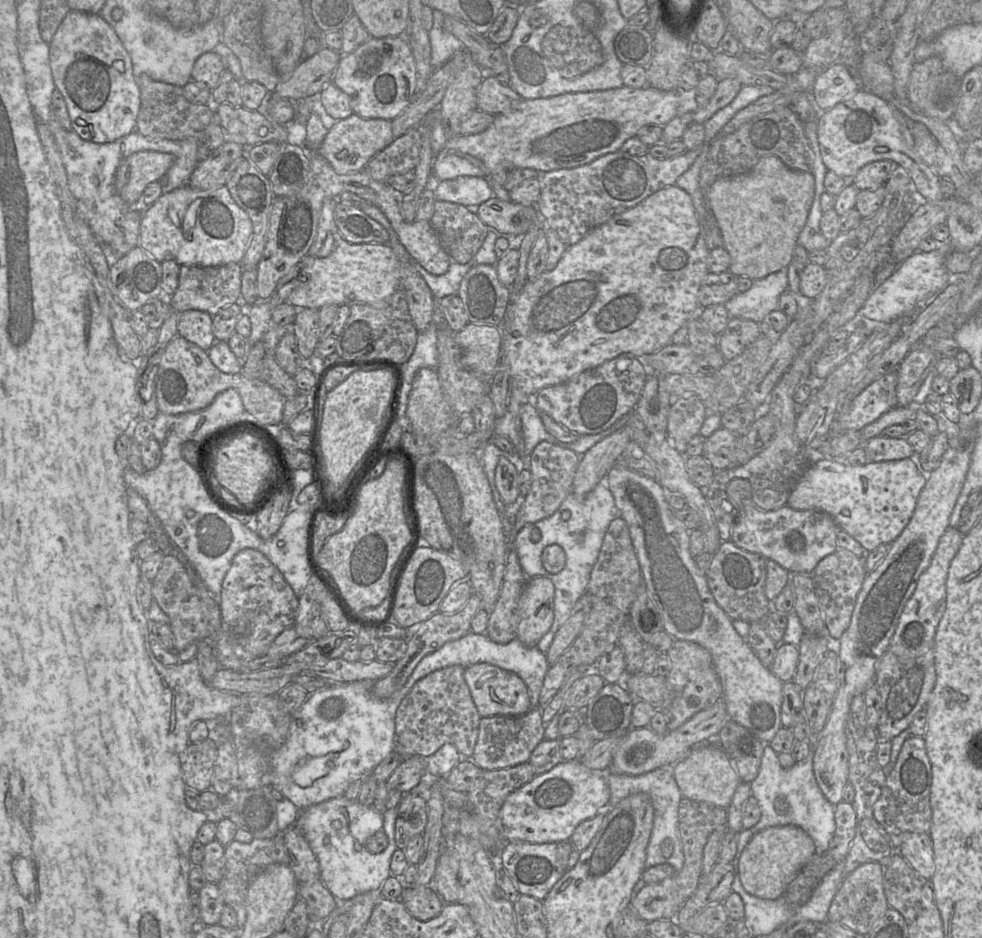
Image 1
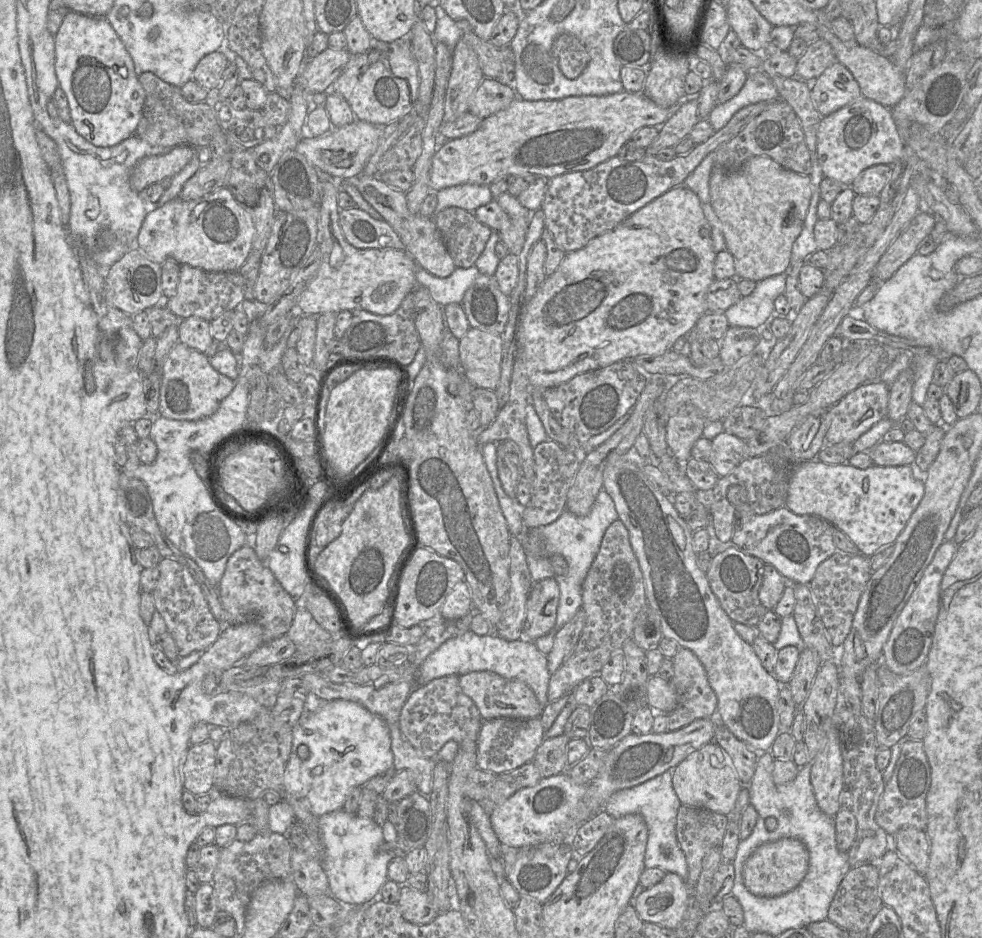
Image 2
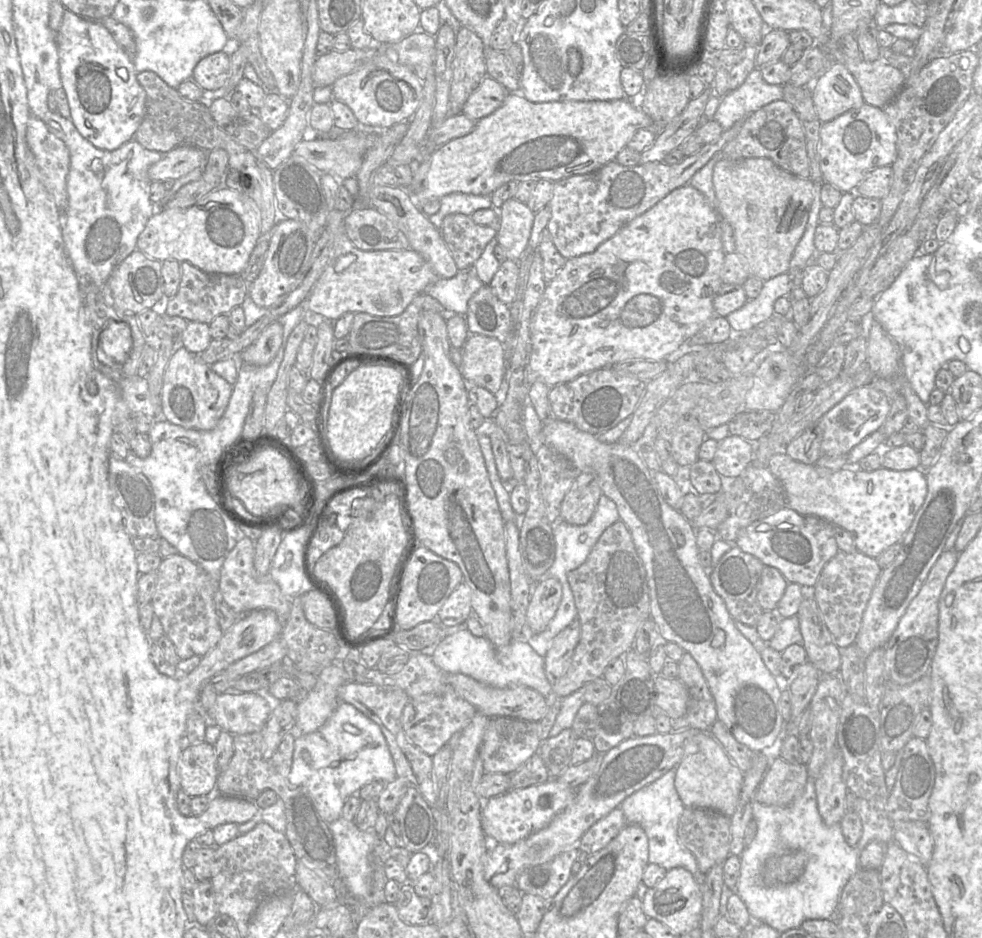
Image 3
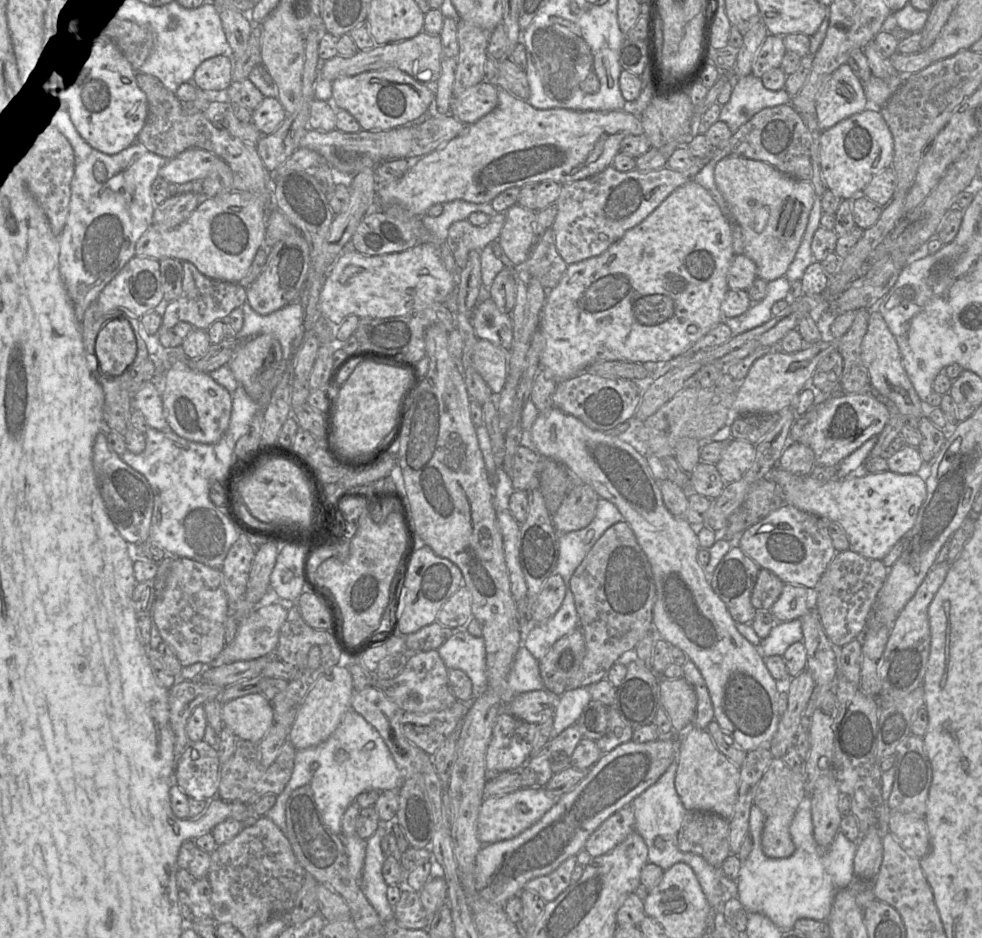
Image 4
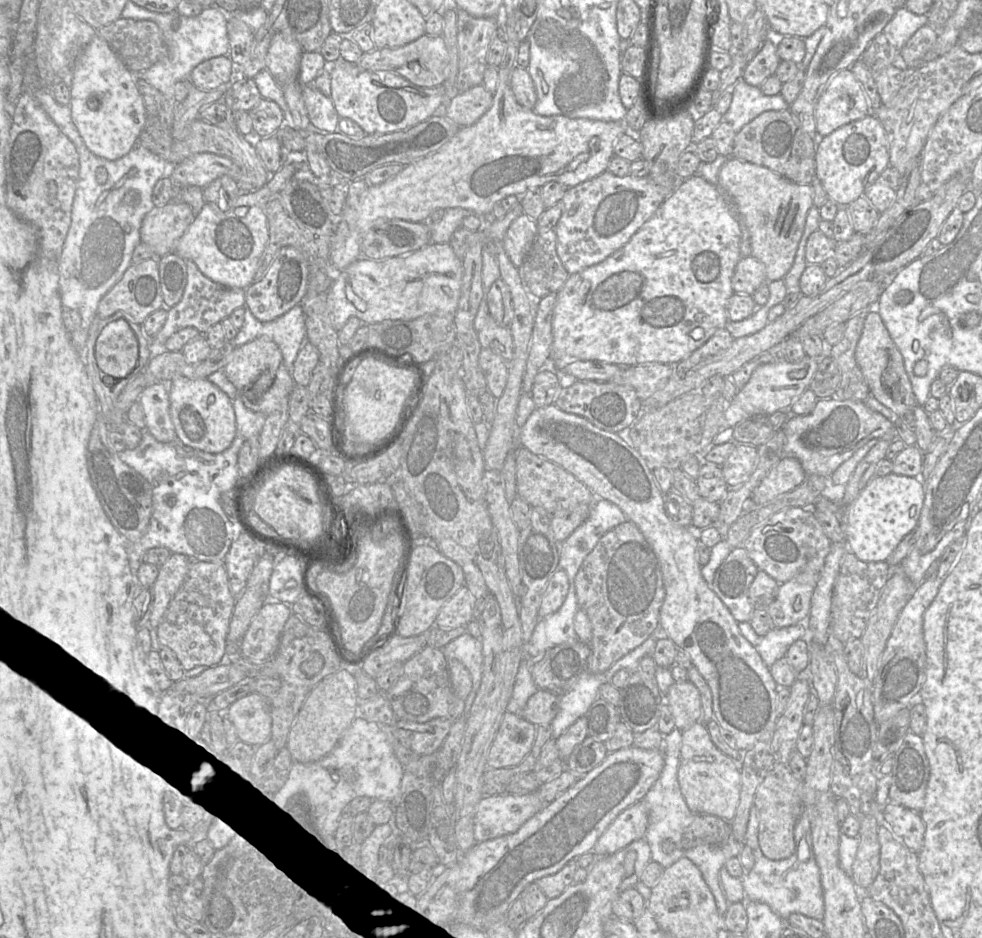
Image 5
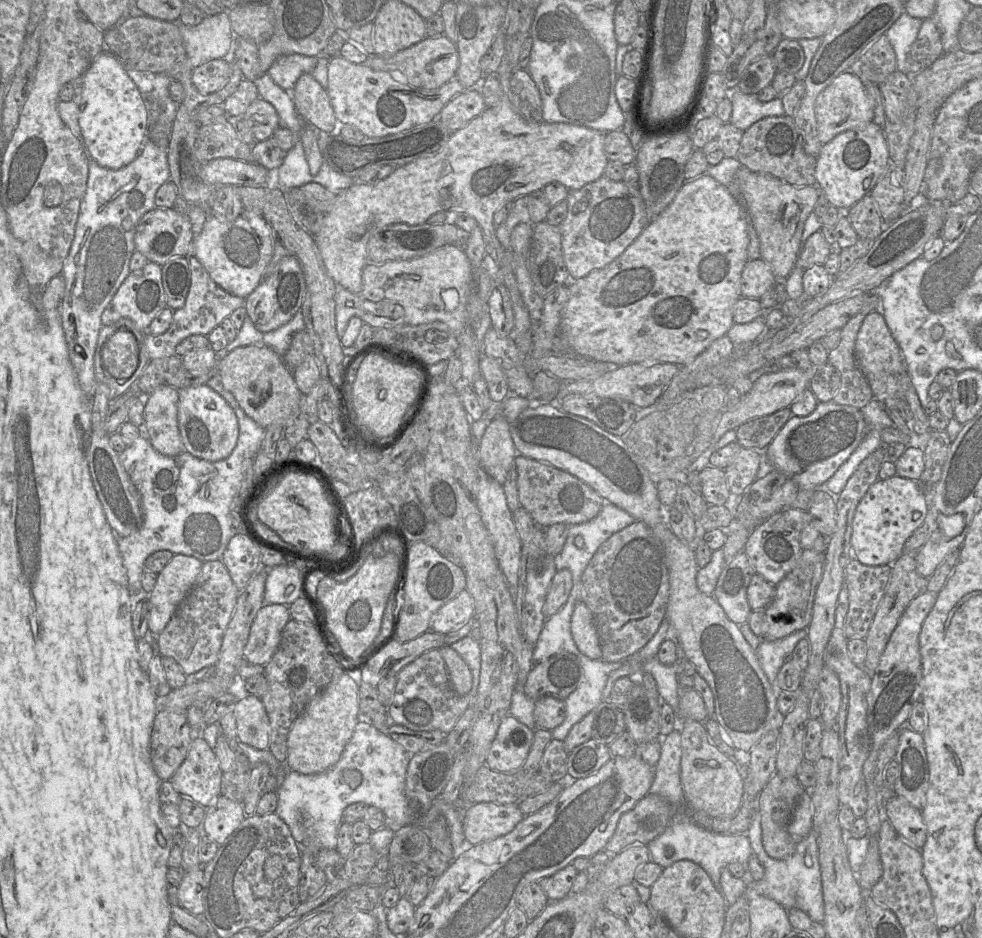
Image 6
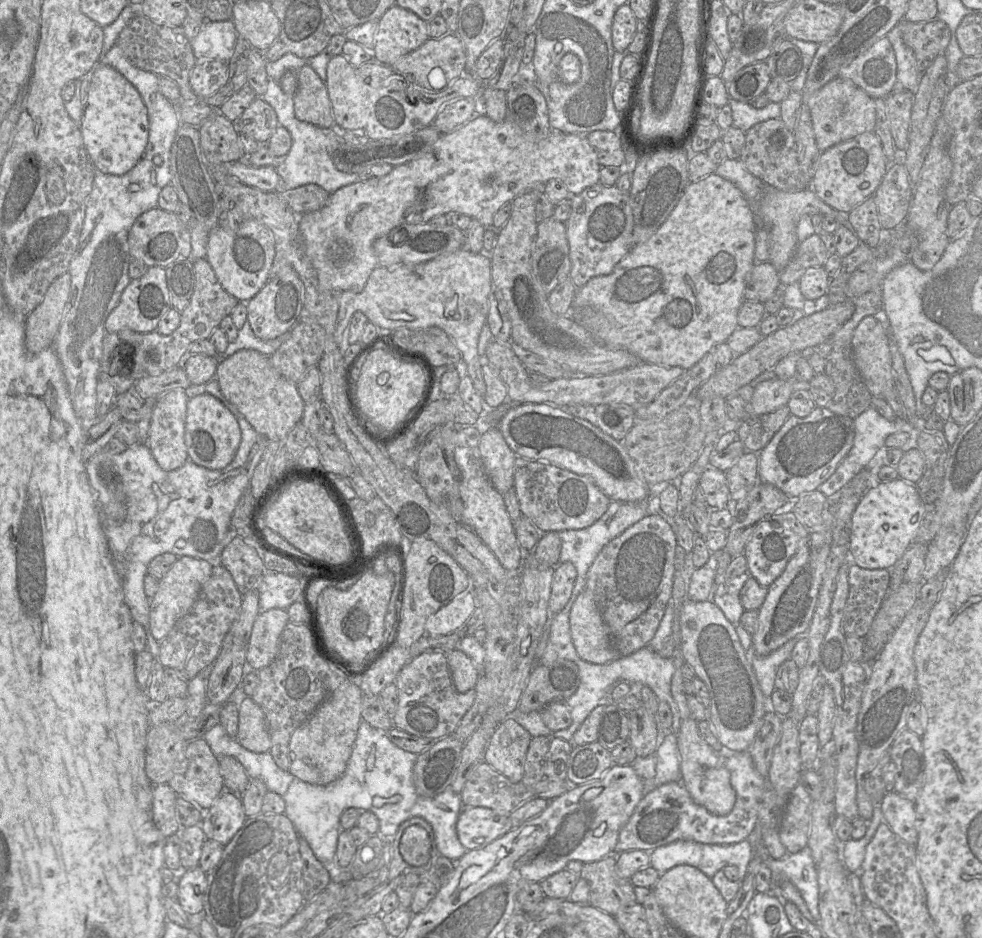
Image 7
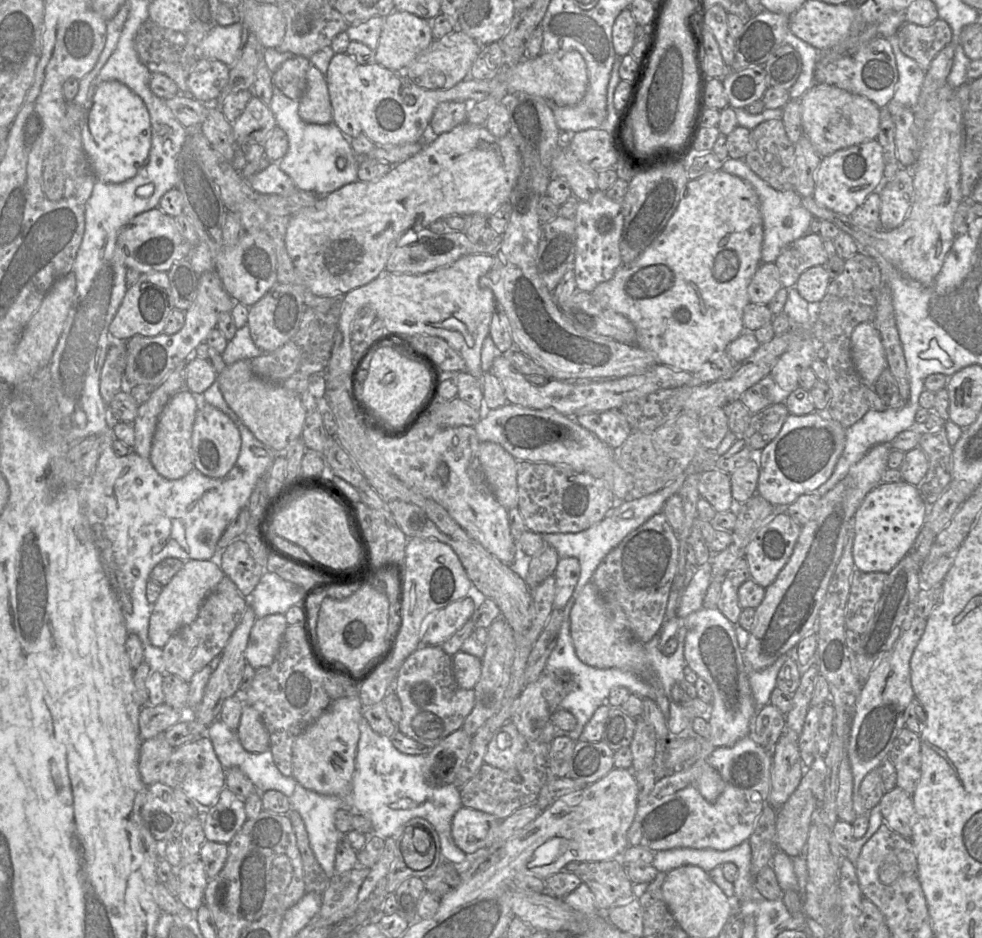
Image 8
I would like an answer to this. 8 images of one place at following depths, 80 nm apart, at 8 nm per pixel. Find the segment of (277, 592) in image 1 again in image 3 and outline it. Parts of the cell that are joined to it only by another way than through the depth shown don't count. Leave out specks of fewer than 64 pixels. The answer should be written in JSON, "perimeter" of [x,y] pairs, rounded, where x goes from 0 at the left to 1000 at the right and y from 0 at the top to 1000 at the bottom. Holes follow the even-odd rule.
{"perimeter":[[[252,571],[241,577],[226,601],[222,617],[223,631],[231,646],[242,657],[263,649],[276,649],[289,665],[295,652],[296,640],[287,632],[283,623],[274,614],[274,611],[269,614],[261,611],[259,588],[259,578]]]}

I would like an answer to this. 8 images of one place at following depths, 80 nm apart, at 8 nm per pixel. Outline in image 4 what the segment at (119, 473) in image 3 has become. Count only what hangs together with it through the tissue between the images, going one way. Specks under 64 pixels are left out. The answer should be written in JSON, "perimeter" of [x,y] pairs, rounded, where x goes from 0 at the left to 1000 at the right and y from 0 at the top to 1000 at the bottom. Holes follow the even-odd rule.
{"perimeter":[[[102,459],[95,474],[95,500],[100,522],[117,563],[130,580],[151,576],[157,538],[156,522],[150,511],[127,494],[110,474],[109,464]]]}

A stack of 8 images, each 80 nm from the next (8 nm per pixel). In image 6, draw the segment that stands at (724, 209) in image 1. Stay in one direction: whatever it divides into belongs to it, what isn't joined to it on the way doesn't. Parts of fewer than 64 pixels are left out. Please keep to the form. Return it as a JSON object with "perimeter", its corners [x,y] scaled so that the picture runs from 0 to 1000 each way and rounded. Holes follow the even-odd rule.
{"perimeter":[[[755,177],[749,183],[749,194],[774,257],[775,276],[784,283],[791,300],[799,299],[811,283],[819,239],[824,228],[829,224],[834,210],[834,200],[832,197],[809,198],[786,187],[769,184],[759,177]]]}

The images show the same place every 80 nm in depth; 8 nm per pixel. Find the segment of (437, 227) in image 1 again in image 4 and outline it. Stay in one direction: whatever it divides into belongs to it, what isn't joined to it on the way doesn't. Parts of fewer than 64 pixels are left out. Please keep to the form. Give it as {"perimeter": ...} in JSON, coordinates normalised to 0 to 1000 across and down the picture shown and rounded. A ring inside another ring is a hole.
{"perimeter":[[[514,226],[500,231],[499,236],[492,241],[483,241],[477,233],[459,239],[454,260],[463,276],[466,288],[475,284],[480,268],[490,270],[496,260],[506,257],[513,238]]]}

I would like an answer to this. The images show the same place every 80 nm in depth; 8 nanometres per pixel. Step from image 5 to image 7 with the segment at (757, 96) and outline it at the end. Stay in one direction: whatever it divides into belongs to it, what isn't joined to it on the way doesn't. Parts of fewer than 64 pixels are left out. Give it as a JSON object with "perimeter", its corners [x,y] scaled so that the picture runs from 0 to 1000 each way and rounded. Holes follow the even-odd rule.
{"perimeter":[[[742,103],[745,117],[746,134],[761,141],[770,132],[787,126],[795,126],[794,110],[783,109],[777,115],[771,116],[764,110],[754,109]]]}

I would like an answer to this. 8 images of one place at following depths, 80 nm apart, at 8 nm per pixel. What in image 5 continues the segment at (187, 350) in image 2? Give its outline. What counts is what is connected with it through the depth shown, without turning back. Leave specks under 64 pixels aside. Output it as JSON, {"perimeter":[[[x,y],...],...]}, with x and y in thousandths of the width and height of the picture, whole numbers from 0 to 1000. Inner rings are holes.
{"perimeter":[[[177,403],[173,413],[173,441],[181,468],[191,477],[220,484],[230,480],[240,464],[237,428],[212,404]]]}

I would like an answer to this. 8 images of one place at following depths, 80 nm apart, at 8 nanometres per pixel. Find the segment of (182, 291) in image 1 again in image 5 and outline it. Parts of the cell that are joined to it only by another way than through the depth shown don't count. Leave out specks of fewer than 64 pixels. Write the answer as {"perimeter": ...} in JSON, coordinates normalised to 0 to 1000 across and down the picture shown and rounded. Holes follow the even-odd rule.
{"perimeter":[[[188,277],[190,285],[190,303],[183,322],[171,329],[169,343],[165,351],[156,358],[156,364],[168,369],[169,364],[180,353],[197,349],[205,356],[210,356],[213,351],[234,338],[236,333],[251,326],[251,308],[234,307],[222,303],[210,295],[196,277]]]}

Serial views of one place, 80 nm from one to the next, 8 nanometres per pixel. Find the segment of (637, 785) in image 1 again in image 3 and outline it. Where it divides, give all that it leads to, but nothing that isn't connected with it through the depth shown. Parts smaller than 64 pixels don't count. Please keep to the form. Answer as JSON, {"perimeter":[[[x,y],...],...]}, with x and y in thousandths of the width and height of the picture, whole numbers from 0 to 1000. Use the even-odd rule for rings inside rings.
{"perimeter":[[[684,819],[674,828],[640,849],[630,861],[635,867],[640,878],[651,880],[658,888],[661,920],[669,921],[678,929],[695,924],[704,930],[714,945],[718,938],[718,932],[713,930],[709,915],[693,902],[690,894],[690,878],[698,860],[687,841],[687,825],[688,819]]]}

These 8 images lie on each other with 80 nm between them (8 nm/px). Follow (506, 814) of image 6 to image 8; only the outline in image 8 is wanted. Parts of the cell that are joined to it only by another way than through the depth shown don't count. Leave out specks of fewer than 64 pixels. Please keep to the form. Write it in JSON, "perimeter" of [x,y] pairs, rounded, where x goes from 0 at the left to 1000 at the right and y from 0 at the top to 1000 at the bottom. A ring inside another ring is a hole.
{"perimeter":[[[470,859],[460,873],[461,896],[474,910],[481,912],[502,900],[509,875],[500,868]]]}

